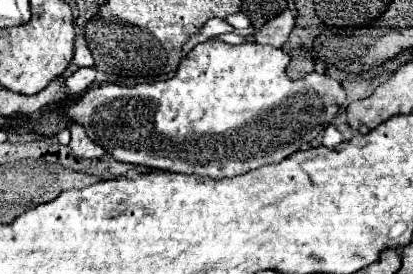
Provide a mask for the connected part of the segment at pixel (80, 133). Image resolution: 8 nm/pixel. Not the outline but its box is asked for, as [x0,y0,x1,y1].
[70,123,104,159]

